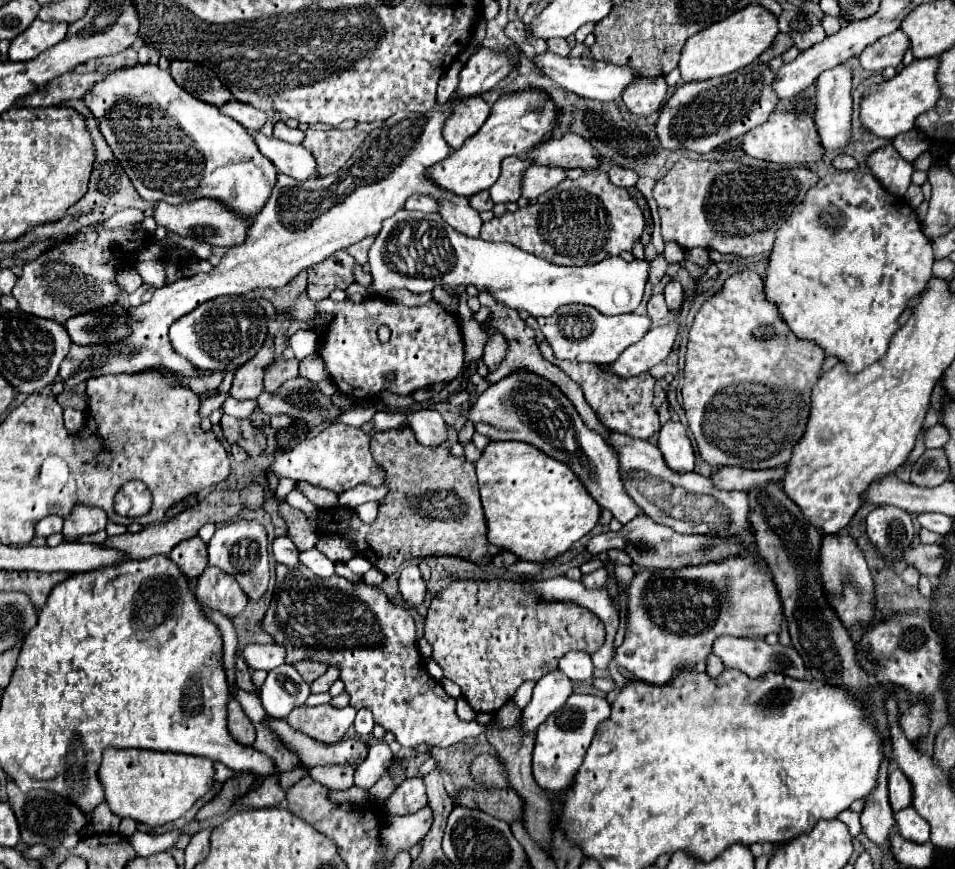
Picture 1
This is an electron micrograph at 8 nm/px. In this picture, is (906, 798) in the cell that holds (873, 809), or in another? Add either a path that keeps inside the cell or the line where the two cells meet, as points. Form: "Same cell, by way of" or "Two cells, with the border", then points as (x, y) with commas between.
Two cells, with the border (891, 765), (889, 767), (887, 787), (889, 803), (892, 807), (892, 810), (895, 813)

